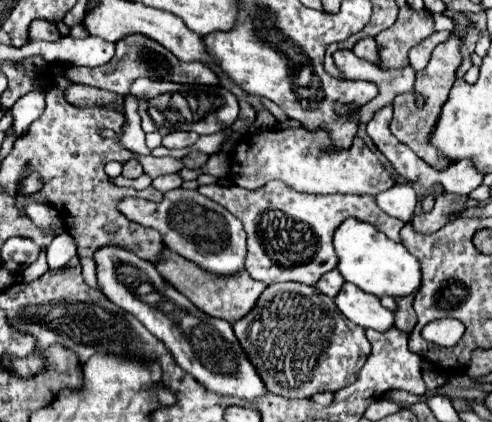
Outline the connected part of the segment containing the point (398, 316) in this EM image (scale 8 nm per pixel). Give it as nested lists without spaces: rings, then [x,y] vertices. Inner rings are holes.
[[[412,292],[408,296],[402,296],[400,300],[396,298],[396,310],[394,310],[394,320],[396,320],[396,328],[404,330],[404,332],[412,332],[414,324],[416,324],[416,312],[412,308],[412,302],[414,302],[414,296],[418,294]]]

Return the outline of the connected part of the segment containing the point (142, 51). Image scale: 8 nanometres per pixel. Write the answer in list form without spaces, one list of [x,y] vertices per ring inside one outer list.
[[[128,34],[120,38],[116,42],[116,54],[108,64],[96,68],[86,68],[86,66],[68,68],[66,76],[74,84],[88,84],[94,88],[116,92],[120,96],[126,96],[130,92],[132,82],[140,76],[146,76],[150,80],[168,80],[168,82],[182,82],[182,84],[218,84],[216,74],[210,68],[206,68],[202,62],[182,62],[156,40],[140,34]]]

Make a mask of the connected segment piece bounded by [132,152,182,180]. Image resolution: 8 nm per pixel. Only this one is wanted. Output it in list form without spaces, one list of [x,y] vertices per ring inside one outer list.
[[[132,154],[134,160],[138,160],[144,168],[144,174],[148,174],[152,180],[158,178],[160,174],[174,174],[182,168],[182,162],[176,158],[156,158],[156,156],[140,156],[140,154]]]

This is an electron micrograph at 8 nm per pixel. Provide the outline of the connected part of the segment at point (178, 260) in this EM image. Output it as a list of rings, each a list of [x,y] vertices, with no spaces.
[[[168,248],[164,250],[164,256],[160,260],[160,264],[156,266],[158,272],[178,290],[182,292],[198,310],[202,310],[208,316],[214,318],[224,318],[230,324],[238,322],[240,318],[244,318],[258,302],[260,294],[266,290],[268,284],[252,280],[246,272],[242,272],[240,276],[212,276],[210,272],[204,272],[202,268],[198,268],[196,264],[192,264],[190,260],[172,254]]]

